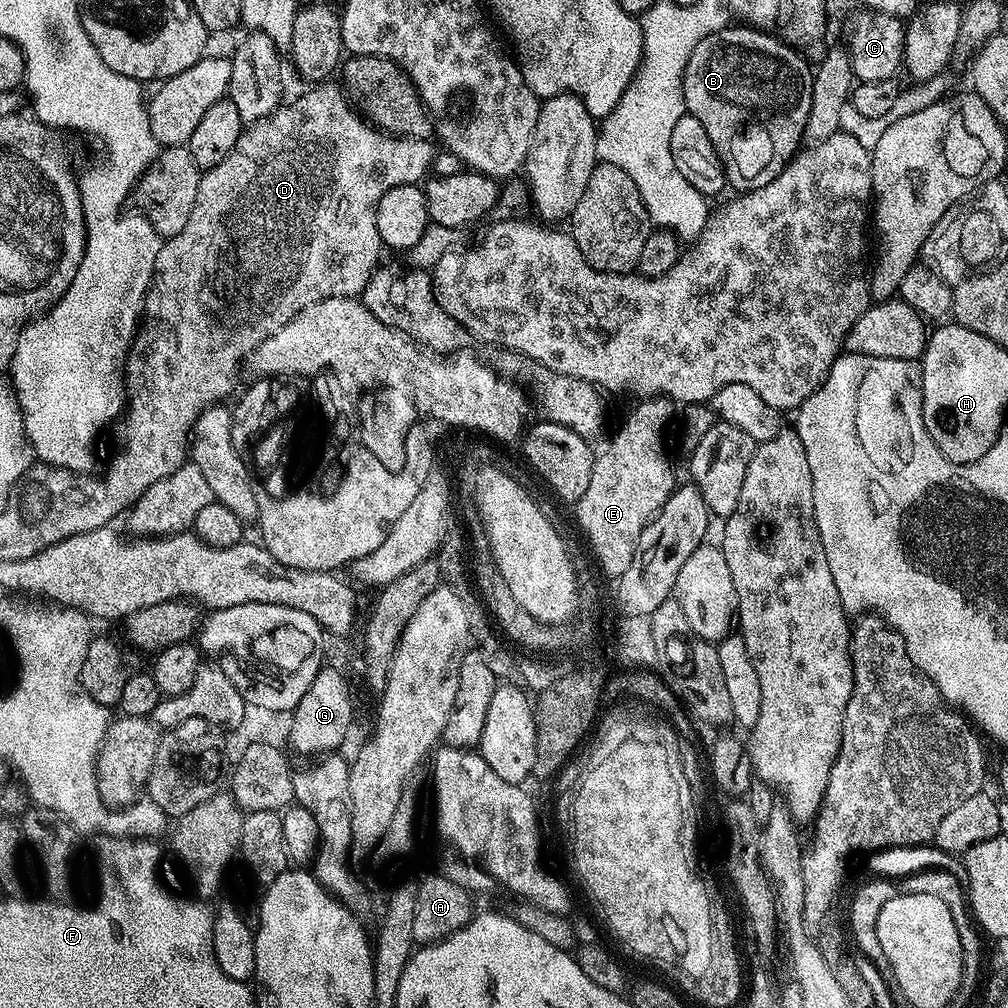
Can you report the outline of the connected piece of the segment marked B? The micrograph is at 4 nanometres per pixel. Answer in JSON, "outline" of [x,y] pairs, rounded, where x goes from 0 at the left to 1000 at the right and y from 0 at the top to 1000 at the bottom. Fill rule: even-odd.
{"outline":[[[746,26],[726,27],[713,28],[688,46],[679,70],[679,106],[682,114],[696,121],[696,129],[700,129],[718,165],[719,180],[735,192],[768,180],[790,155],[798,139],[800,117],[804,117],[808,71],[785,43],[769,40],[766,34]]]}

